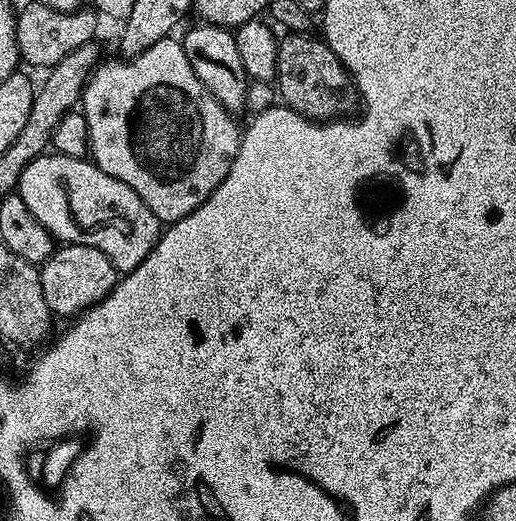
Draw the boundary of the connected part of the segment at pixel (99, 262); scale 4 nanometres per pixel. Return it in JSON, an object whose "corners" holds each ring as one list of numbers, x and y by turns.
{"corners":[[62,245,54,249,53,255,46,262,40,263,43,300,54,316,61,314,65,318,85,313,95,304,99,304,113,290,119,281,119,271,99,252,99,248,90,246]]}

